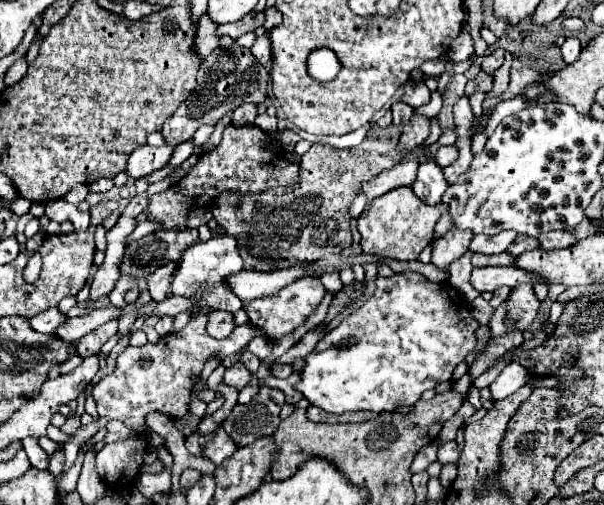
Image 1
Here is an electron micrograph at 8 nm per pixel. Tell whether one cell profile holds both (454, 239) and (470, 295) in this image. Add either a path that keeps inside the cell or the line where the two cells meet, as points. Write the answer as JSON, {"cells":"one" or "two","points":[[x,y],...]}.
{"cells":"two","points":[[447,272],[448,267],[454,261],[460,259],[469,250]]}

